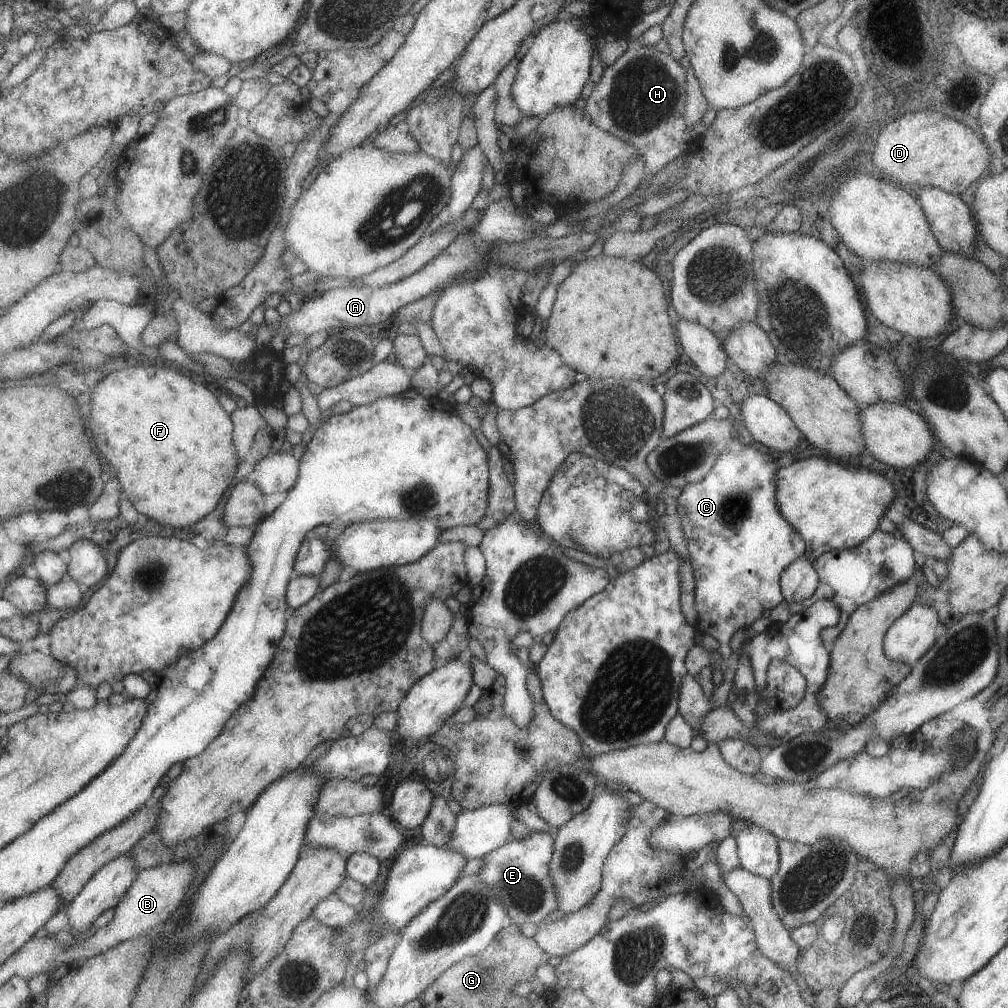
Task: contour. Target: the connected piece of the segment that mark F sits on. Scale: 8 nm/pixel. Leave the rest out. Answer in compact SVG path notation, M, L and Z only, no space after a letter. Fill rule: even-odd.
M158 361L153 366L131 366L110 374L92 394L91 428L103 456L117 466L119 480L129 494L129 500L143 514L160 525L181 528L199 522L217 510L225 492L231 488L240 463L234 443L234 420L218 398L219 393L206 381L197 382L181 372L175 372ZM135 434L137 434L137 468L135 468Z

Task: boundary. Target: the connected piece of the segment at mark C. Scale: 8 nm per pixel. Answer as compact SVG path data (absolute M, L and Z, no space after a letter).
M745 446L745 450L741 453L734 453L729 450L720 452L716 457L715 464L711 470L700 480L695 481L692 477L686 484L680 485L680 493L676 497L676 512L680 520L681 530L685 539L685 544L688 552L688 561L692 566L692 573L694 576L694 603L695 610L698 614L697 626L695 629L701 635L709 634L711 638L715 638L719 642L717 652L726 660L731 654L732 650L729 648L729 640L731 635L735 634L739 628L747 628L757 618L761 618L765 611L770 611L775 608L779 602L783 600L780 591L780 574L783 569L791 564L796 558L803 556L806 544L795 529L779 514L775 496L775 480L776 472L773 460L767 454L757 452L753 446Z

